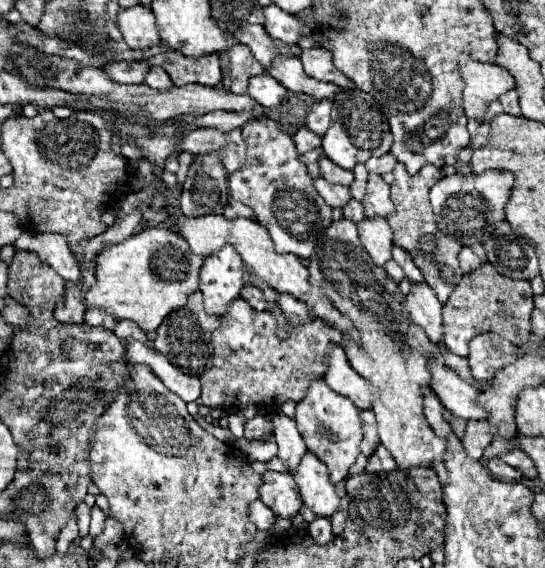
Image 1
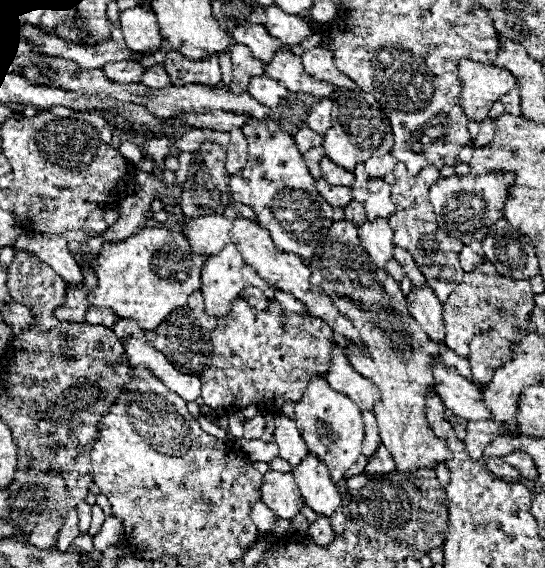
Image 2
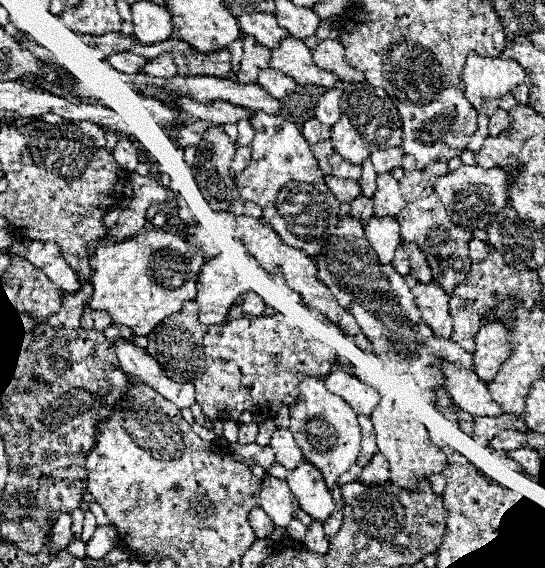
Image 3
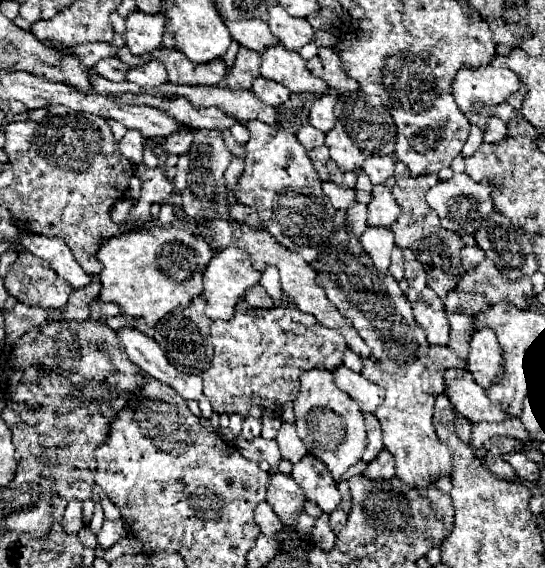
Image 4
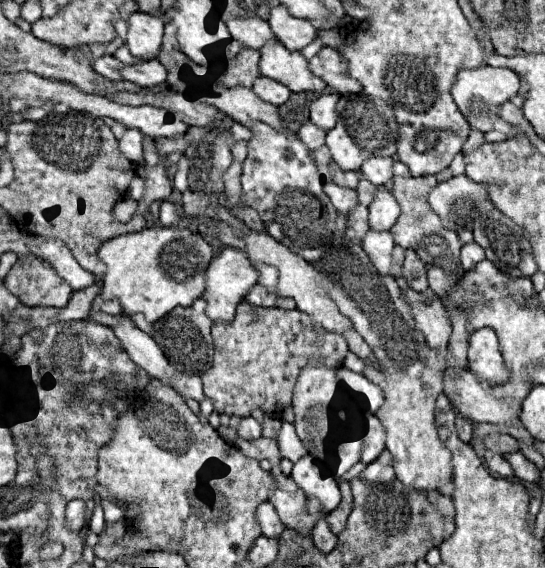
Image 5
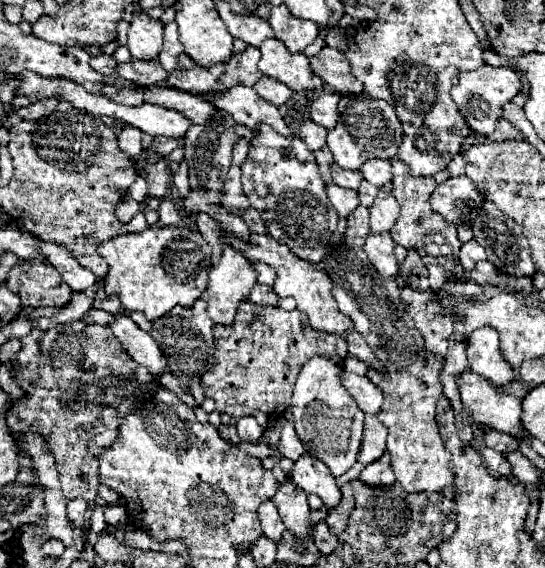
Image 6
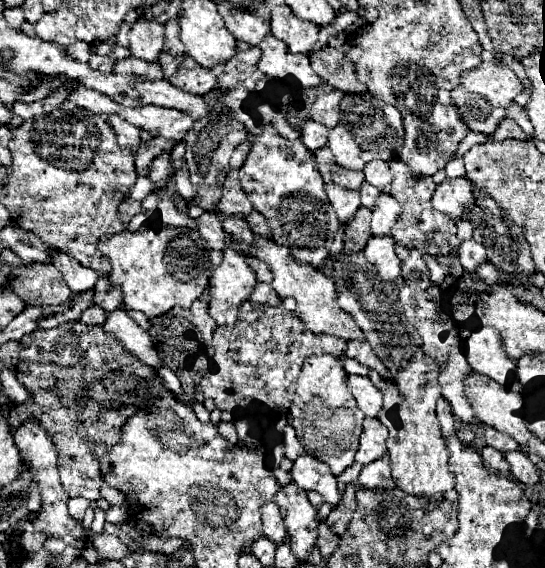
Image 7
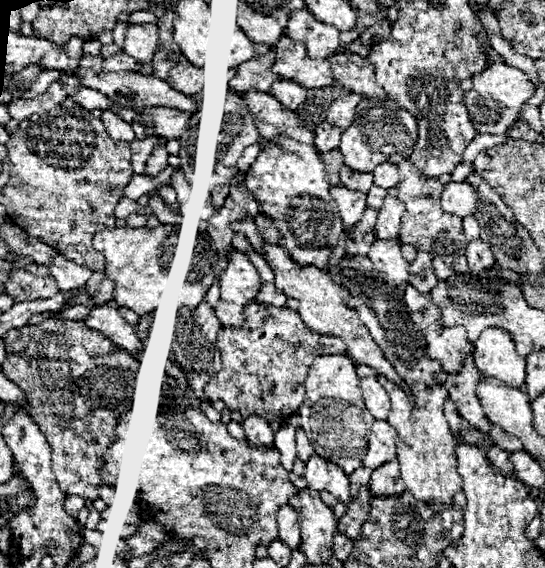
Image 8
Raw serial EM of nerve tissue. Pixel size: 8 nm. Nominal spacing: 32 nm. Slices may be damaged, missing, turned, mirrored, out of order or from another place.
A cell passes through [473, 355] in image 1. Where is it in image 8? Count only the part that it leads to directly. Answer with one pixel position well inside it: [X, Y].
[494, 352]

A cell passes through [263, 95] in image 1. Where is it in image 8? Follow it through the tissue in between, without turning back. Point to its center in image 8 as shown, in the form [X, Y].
[292, 96]

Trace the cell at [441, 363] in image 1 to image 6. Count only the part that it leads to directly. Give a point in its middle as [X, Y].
[486, 405]

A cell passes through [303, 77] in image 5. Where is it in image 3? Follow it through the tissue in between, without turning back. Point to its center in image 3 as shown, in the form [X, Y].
[293, 58]

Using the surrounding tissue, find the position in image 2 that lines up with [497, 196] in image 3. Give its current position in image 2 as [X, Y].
[488, 205]

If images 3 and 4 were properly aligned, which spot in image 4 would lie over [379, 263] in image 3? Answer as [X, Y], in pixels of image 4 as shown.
[374, 268]

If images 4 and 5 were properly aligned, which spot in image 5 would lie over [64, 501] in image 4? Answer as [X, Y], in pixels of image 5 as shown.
[64, 501]

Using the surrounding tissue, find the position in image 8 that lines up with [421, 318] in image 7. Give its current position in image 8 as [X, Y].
[428, 319]

